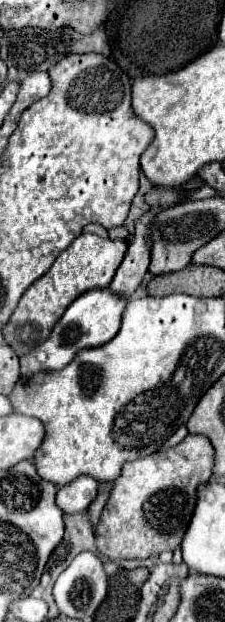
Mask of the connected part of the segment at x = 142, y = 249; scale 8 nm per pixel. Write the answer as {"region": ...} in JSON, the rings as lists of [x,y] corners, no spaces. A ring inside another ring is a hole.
{"region":[[[153,208],[147,214],[143,214],[137,224],[135,224],[135,234],[129,240],[129,248],[127,254],[121,262],[121,266],[117,268],[117,274],[113,278],[113,282],[109,284],[111,292],[121,296],[121,298],[129,298],[137,286],[141,284],[143,276],[147,274],[149,268],[149,252],[151,252],[151,238],[149,238],[149,224],[155,218],[155,214],[161,208]]]}

